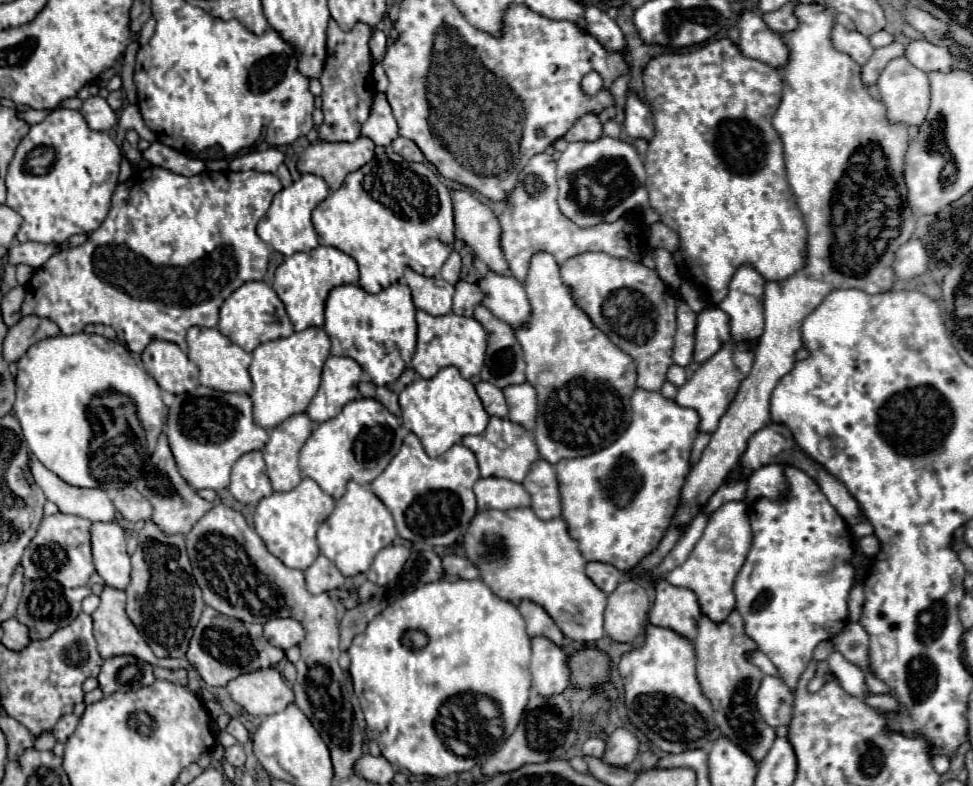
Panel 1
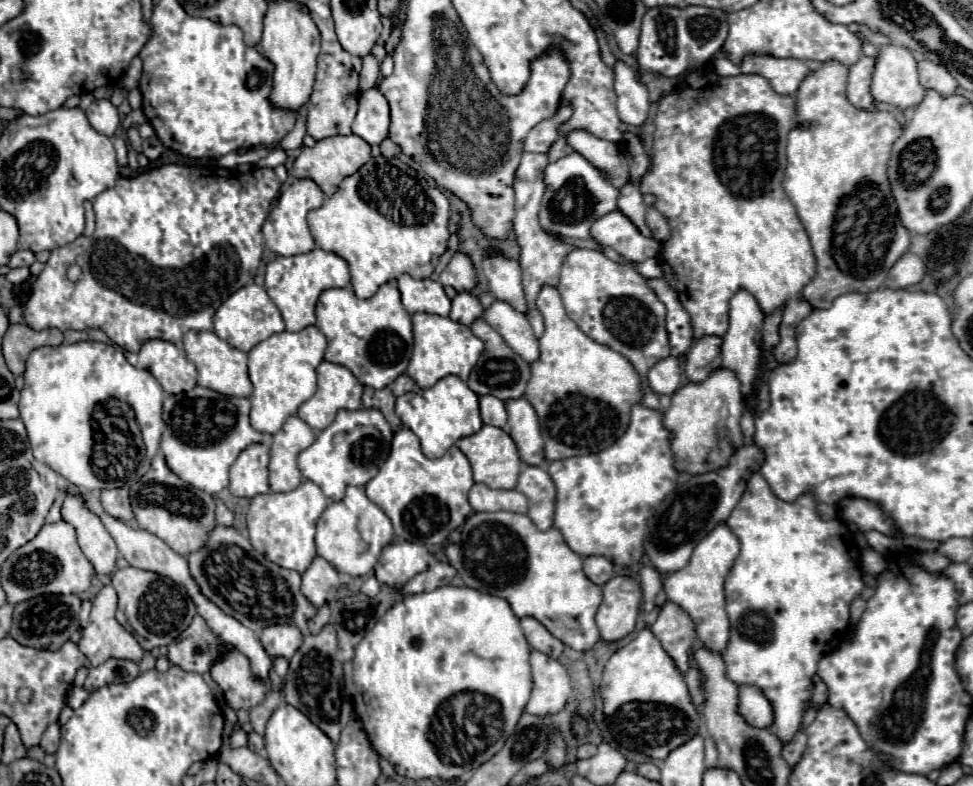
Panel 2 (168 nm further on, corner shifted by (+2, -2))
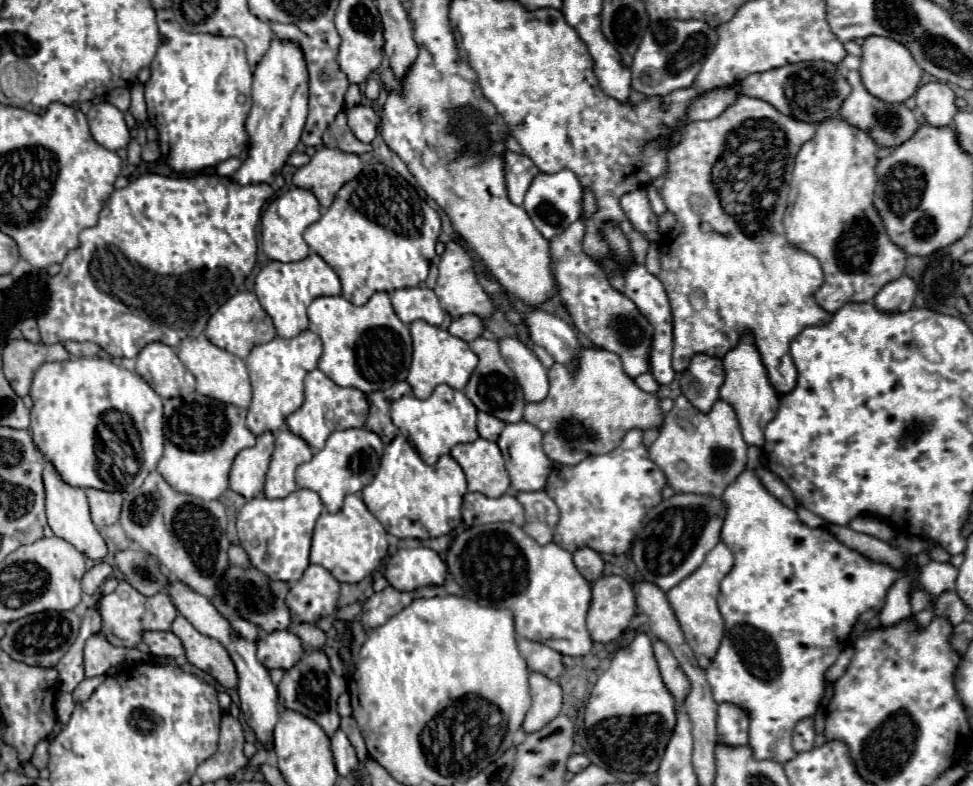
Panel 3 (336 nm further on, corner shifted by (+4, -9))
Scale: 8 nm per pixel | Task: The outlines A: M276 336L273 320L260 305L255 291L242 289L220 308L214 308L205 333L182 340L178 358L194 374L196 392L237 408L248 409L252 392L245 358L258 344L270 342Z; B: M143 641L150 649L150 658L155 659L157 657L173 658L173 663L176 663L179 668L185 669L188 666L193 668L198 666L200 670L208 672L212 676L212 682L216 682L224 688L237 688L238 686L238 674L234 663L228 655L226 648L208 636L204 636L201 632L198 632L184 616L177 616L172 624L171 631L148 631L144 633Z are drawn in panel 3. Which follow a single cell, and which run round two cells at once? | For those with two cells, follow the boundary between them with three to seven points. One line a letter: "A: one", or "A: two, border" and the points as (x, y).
A: two, border (205, 333), (213, 343), (244, 359)
B: two, border (171, 630), (181, 642), (184, 657), (189, 665)

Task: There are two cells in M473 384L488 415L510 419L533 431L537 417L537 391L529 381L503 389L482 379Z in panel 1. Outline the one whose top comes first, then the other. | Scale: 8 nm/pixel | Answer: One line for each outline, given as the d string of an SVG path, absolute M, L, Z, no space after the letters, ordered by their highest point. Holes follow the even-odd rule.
M482 379L475 380L473 384L486 413L491 416L507 418L509 410L503 389Z
M529 381L508 385L503 388L507 398L509 415L507 419L520 423L525 429L533 431L537 417L537 391Z

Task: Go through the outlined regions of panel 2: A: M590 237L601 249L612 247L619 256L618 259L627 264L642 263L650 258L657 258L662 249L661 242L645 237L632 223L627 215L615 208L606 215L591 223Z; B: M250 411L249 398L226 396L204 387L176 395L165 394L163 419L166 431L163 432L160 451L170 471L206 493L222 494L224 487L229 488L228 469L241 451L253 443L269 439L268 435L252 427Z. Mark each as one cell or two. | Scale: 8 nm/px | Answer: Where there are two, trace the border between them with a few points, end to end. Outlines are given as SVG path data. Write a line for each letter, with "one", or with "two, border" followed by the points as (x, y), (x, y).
A: one
B: one

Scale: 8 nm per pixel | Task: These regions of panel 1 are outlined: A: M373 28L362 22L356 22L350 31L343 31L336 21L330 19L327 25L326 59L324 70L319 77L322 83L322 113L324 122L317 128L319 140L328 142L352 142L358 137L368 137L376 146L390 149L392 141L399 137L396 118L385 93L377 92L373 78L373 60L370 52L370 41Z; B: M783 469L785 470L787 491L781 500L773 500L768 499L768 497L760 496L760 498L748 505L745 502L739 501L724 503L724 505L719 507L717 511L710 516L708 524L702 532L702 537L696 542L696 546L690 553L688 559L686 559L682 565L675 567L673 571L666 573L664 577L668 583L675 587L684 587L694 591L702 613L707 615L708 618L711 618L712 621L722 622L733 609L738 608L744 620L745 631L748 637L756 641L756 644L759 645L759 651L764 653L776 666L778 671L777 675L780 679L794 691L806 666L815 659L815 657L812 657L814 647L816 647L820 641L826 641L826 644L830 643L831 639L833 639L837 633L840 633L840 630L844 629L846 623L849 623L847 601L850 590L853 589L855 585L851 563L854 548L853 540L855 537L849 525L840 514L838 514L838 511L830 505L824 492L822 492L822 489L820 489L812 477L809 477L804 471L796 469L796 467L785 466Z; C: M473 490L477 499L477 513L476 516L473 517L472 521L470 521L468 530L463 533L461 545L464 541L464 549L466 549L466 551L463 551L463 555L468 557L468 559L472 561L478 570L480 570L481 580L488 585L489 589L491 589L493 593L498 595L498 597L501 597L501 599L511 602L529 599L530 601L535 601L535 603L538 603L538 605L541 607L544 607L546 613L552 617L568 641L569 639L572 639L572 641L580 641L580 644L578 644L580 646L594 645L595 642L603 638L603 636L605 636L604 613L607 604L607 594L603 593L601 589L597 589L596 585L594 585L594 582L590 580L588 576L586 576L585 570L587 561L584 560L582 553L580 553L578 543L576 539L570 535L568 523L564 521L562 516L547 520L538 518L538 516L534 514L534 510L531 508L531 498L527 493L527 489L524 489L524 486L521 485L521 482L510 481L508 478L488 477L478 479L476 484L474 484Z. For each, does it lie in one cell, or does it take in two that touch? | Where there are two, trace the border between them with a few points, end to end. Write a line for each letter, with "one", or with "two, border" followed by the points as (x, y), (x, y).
A: two, border (377, 92), (371, 102), (369, 115), (361, 125), (361, 135)
B: two, border (748, 505), (746, 512), (752, 535), (751, 546), (733, 580), (735, 607)
C: two, border (530, 506), (519, 506), (505, 510), (477, 510)

